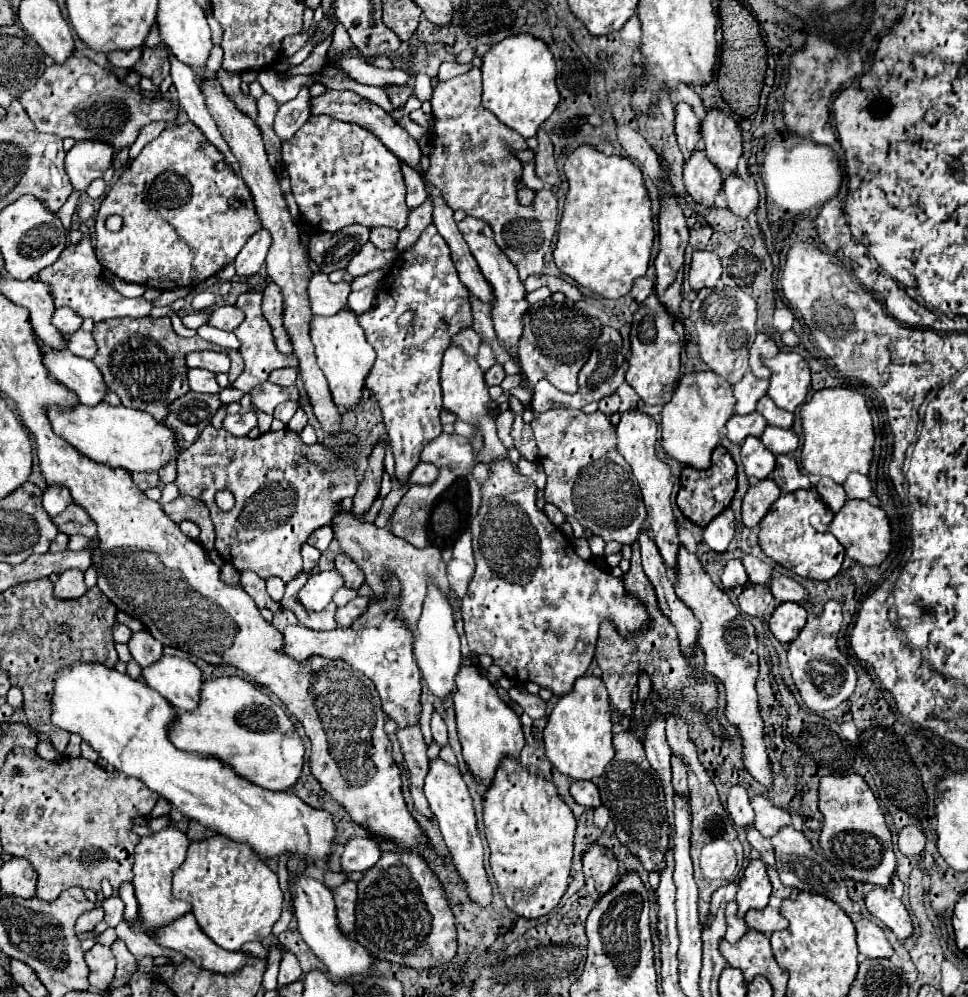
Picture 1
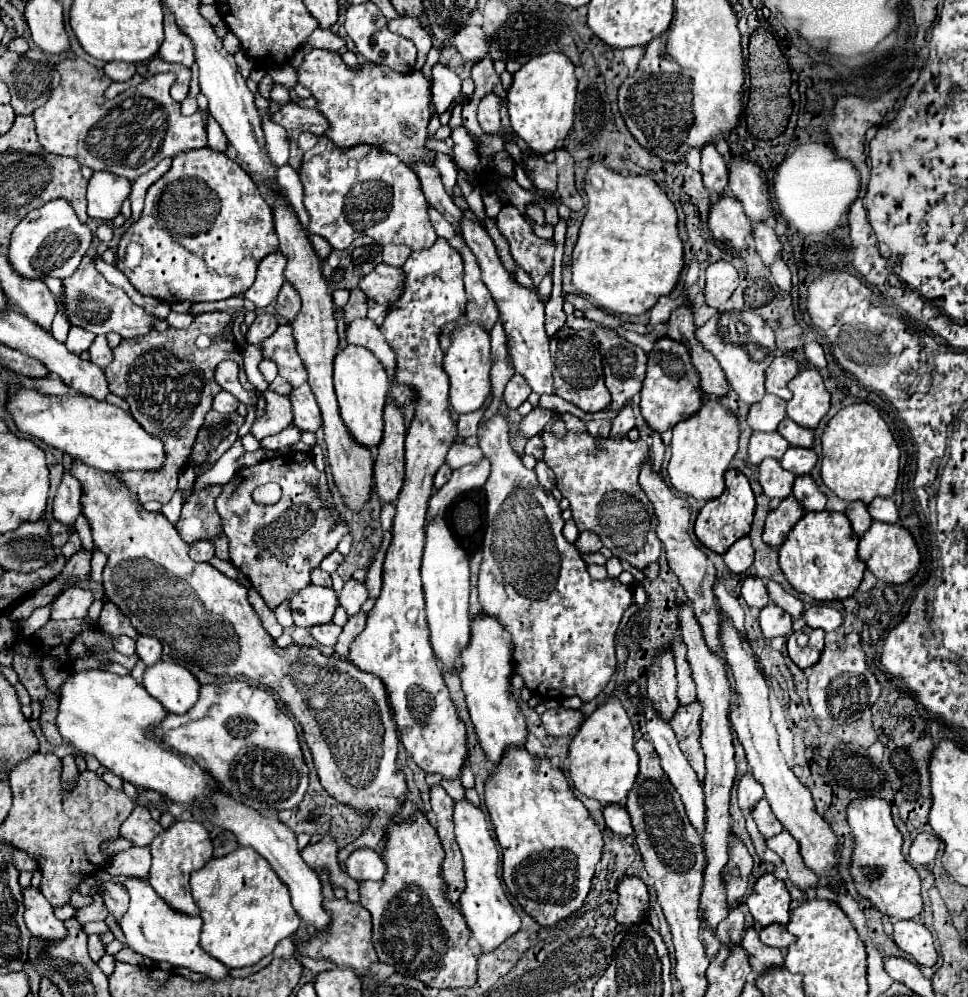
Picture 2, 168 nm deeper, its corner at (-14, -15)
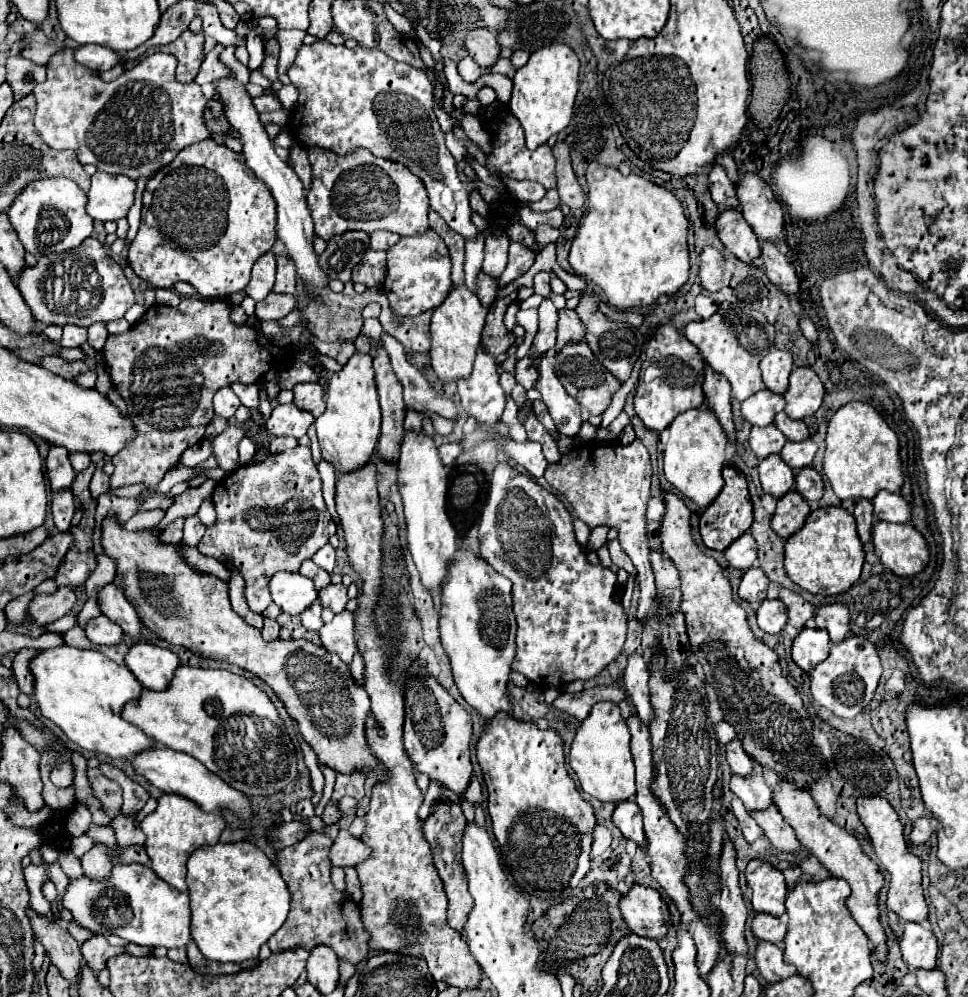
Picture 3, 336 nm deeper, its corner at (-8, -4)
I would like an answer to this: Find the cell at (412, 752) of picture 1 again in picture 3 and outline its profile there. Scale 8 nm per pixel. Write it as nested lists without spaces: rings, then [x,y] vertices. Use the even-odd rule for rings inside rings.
[[[440,801],[434,805],[432,813],[424,821],[424,837],[430,843],[432,855],[434,855],[434,867],[438,869],[438,875],[444,883],[444,891],[448,897],[448,925],[456,931],[462,933],[468,909],[472,907],[472,897],[468,893],[468,883],[466,883],[466,873],[460,861],[460,829],[464,827],[464,813],[458,803],[450,801]]]

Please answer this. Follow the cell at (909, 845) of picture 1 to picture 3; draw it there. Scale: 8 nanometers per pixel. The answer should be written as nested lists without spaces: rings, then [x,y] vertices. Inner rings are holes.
[[[922,817],[918,821],[914,821],[912,825],[912,831],[908,835],[908,843],[912,847],[918,847],[918,845],[924,845],[930,835],[934,835],[938,831],[938,821],[934,817]]]

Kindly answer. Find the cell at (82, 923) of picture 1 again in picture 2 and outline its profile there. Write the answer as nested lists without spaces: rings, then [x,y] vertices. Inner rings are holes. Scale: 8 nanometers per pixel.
[[[92,934],[92,936],[88,938],[88,950],[90,950],[90,958],[92,958],[94,962],[98,962],[98,960],[104,956],[106,950],[104,950],[98,934]]]

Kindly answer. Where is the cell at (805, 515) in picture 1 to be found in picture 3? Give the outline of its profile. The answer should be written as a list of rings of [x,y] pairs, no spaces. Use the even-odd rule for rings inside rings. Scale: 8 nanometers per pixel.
[[[856,499],[852,515],[842,507],[818,507],[806,517],[802,529],[798,529],[794,535],[786,539],[784,571],[798,587],[814,595],[820,593],[828,597],[848,591],[858,581],[864,563],[862,543],[870,543],[870,527],[874,523],[872,503],[868,499]],[[856,523],[858,523],[858,533],[856,533]]]

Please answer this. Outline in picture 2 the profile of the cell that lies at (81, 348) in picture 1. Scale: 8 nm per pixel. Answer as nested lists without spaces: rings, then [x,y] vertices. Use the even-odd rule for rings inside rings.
[[[104,334],[96,336],[96,340],[92,342],[92,346],[90,346],[88,352],[90,352],[90,360],[92,360],[96,366],[100,366],[100,368],[106,368],[106,366],[112,362],[112,350],[110,350]]]

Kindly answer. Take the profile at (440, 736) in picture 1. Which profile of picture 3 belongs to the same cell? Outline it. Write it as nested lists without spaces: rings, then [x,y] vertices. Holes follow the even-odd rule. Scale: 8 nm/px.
[[[472,777],[470,785],[466,787],[466,799],[470,803],[482,803],[482,791],[480,791],[480,783],[476,777]]]

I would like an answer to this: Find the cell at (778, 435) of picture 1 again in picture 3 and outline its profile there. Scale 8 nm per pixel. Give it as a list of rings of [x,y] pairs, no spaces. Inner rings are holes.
[[[804,439],[804,441],[786,441],[780,457],[792,467],[792,469],[802,469],[808,467],[814,459],[816,453],[816,443],[812,439]]]

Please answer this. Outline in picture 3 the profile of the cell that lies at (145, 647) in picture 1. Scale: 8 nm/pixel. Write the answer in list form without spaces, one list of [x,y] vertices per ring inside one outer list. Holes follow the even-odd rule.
[[[106,585],[98,591],[98,603],[100,609],[106,617],[110,617],[114,623],[118,623],[126,635],[130,637],[138,637],[142,633],[142,621],[136,613],[136,609],[132,609],[132,605],[126,601],[124,593],[120,593],[120,589],[116,589],[116,585]]]

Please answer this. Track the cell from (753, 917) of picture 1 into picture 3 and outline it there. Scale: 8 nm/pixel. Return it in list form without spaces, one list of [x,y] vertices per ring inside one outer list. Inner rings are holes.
[[[756,913],[754,921],[752,921],[752,933],[758,939],[778,943],[786,935],[786,925],[778,917],[772,917],[768,913]]]

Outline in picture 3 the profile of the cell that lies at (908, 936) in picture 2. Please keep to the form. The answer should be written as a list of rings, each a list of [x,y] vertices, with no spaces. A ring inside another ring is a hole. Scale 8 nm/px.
[[[902,923],[902,937],[900,937],[900,949],[902,949],[902,957],[904,963],[908,967],[916,967],[916,969],[932,969],[936,967],[936,953],[938,953],[938,943],[934,933],[930,931],[928,925],[922,923]]]

